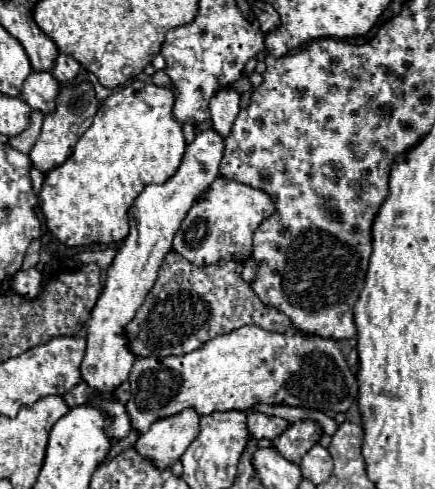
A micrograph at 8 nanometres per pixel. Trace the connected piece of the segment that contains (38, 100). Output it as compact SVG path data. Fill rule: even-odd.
M31 71L23 83L21 97L43 113L55 111L55 99L59 93L59 83L49 71Z

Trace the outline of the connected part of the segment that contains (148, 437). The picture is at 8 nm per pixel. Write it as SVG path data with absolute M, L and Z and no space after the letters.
M189 407L177 415L159 419L135 443L135 451L143 459L151 459L155 467L173 467L185 453L189 443L199 435L199 413Z

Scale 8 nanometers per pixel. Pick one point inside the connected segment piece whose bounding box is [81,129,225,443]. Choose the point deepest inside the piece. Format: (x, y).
(156, 215)

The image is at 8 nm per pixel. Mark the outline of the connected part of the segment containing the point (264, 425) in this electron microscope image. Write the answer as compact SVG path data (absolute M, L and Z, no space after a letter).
M251 411L247 417L247 427L249 427L249 435L255 439L263 439L263 437L275 439L289 427L289 421L281 417L269 417L269 415Z

